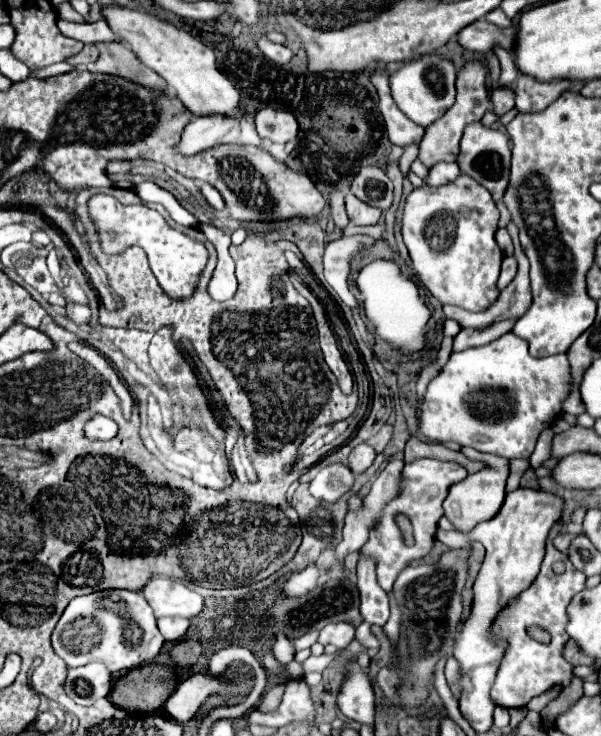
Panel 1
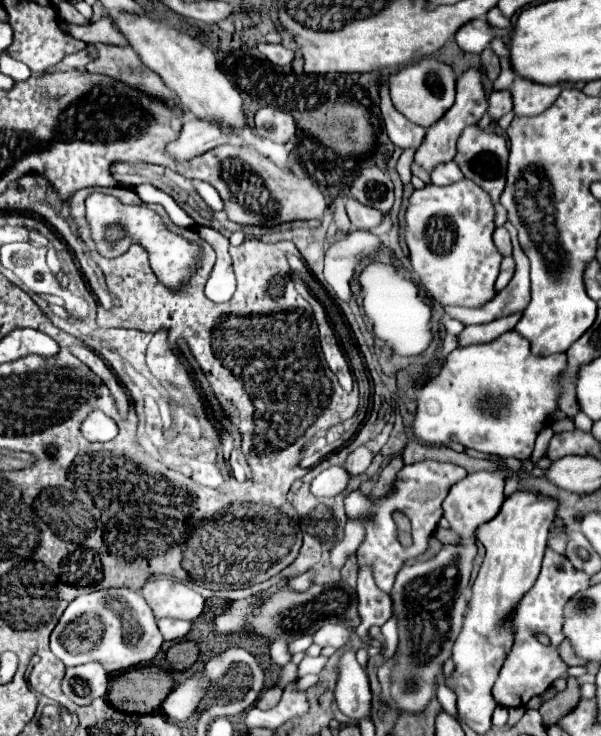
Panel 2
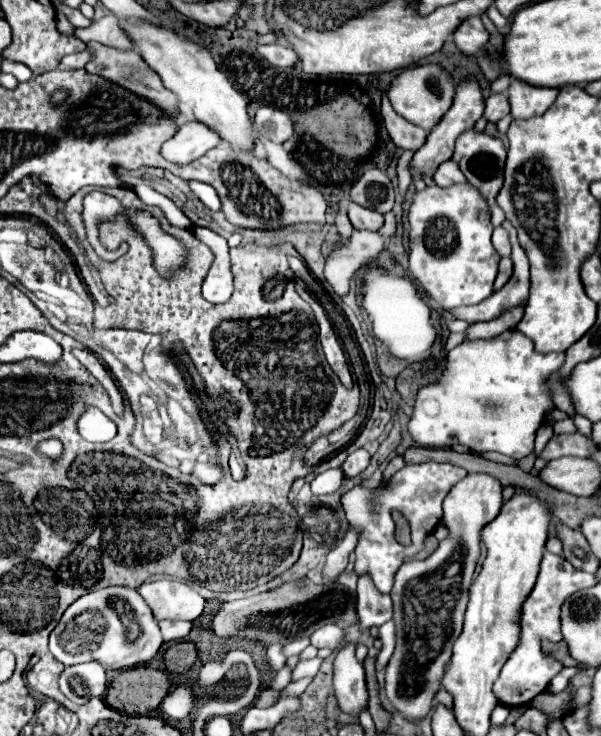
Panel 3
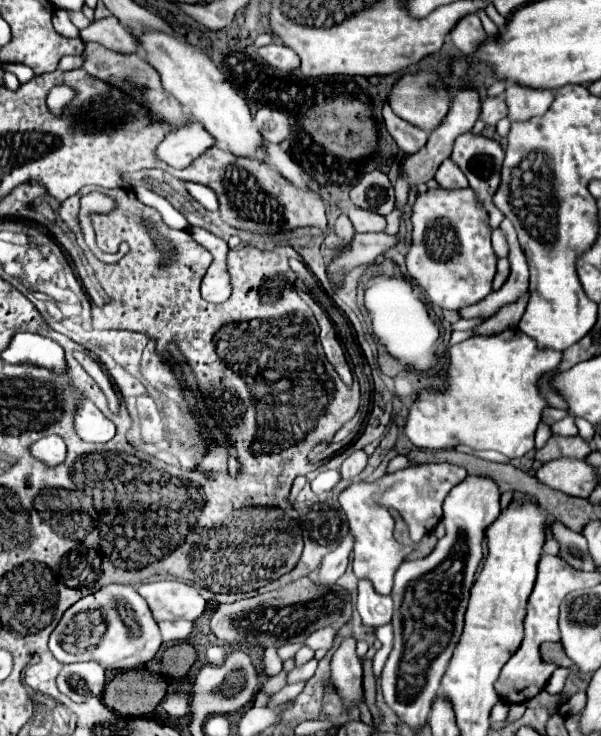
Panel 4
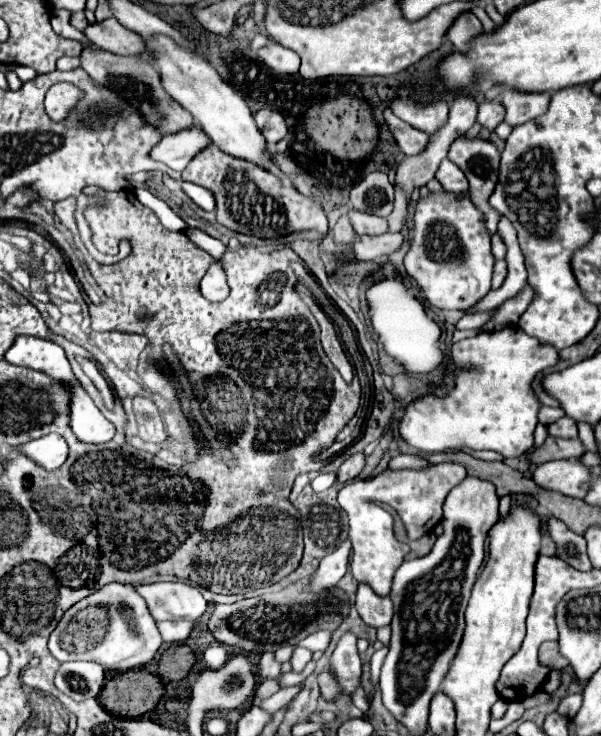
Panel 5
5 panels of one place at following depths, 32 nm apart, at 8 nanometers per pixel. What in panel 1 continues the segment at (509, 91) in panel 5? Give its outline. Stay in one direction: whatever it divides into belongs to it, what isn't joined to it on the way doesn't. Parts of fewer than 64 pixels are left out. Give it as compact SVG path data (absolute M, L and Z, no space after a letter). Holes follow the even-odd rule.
M520 76L514 82L516 92L516 108L520 112L538 112L544 110L548 104L552 104L564 90L572 88L572 80L550 80L542 82L532 76Z

